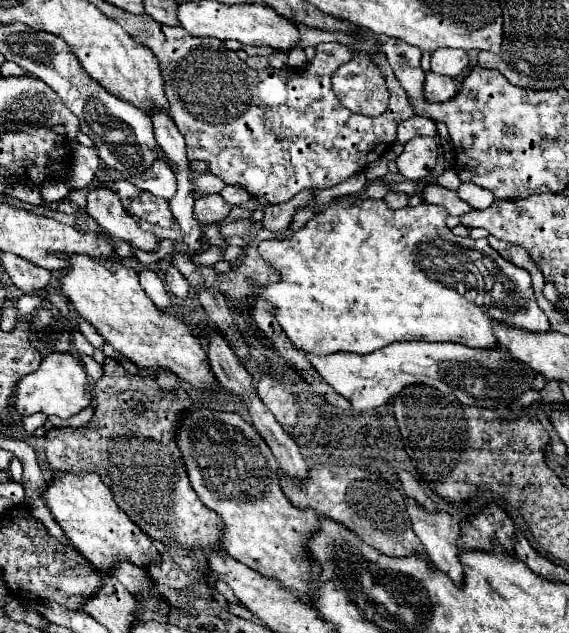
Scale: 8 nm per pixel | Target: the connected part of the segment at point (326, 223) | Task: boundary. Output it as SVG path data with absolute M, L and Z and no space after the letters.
M364 200L364 202L356 202L354 206L350 206L350 204L330 204L326 210L314 214L314 218L308 220L306 226L296 230L292 234L292 238L264 240L264 242L258 244L258 250L260 250L262 258L268 264L272 264L282 276L278 284L268 284L268 286L260 288L258 296L276 306L274 314L276 314L280 326L284 328L284 332L288 334L288 338L292 340L292 344L298 350L304 350L304 352L310 352L310 354L316 354L316 356L326 356L326 354L334 354L334 352L370 354L376 348L382 348L386 344L400 342L400 340L432 340L432 342L456 342L456 344L464 344L468 348L498 348L496 334L492 332L492 322L500 322L504 326L516 326L516 328L528 330L528 332L548 332L550 322L548 322L546 314L536 304L530 274L524 268L518 268L512 262L504 260L488 244L486 238L472 240L472 238L454 236L452 230L444 222L446 216L448 216L448 212L446 212L444 206L434 206L434 204L426 204L426 202L422 202L420 206L414 206L414 208L400 208L400 210L390 210L384 204L384 200Z

